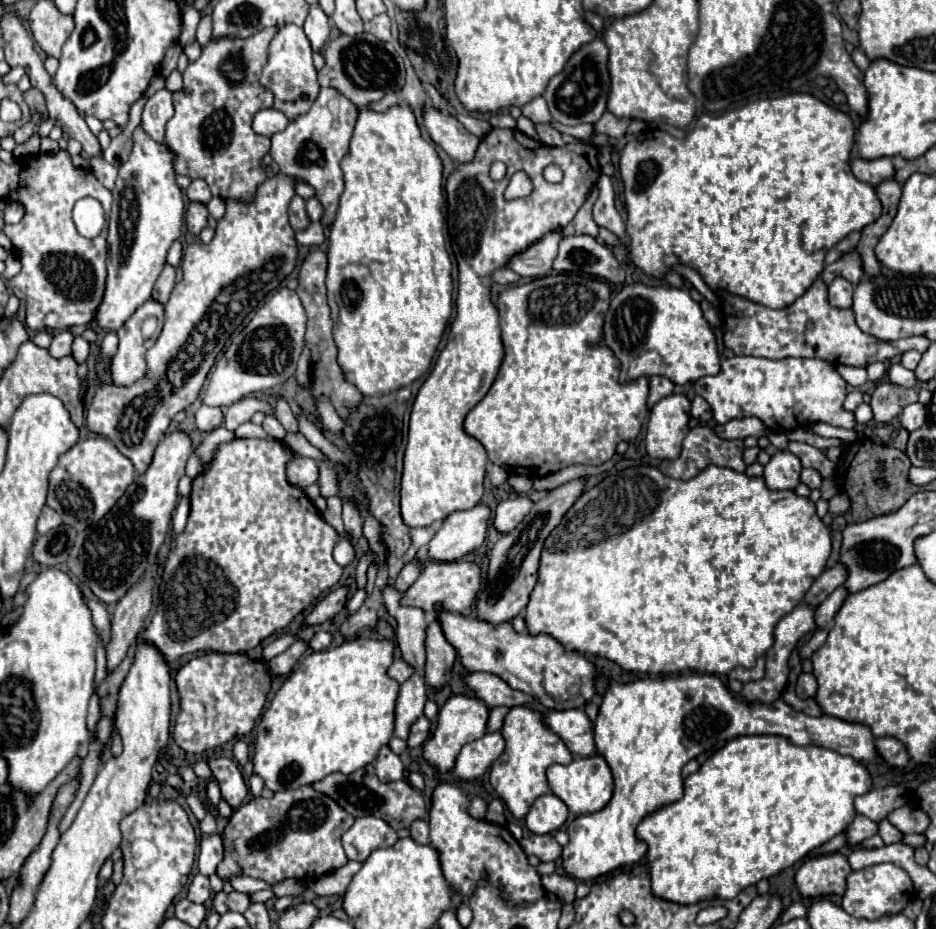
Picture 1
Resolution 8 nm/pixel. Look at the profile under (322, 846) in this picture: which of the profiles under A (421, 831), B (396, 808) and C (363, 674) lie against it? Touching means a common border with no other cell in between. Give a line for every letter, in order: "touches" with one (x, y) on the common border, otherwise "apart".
A: apart
B: touches (335, 801)
C: touches (293, 789)

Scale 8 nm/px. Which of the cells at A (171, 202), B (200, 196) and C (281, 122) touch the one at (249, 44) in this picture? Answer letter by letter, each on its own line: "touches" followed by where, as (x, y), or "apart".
A: touches (175, 158)
B: touches (205, 183)
C: touches (253, 120)

